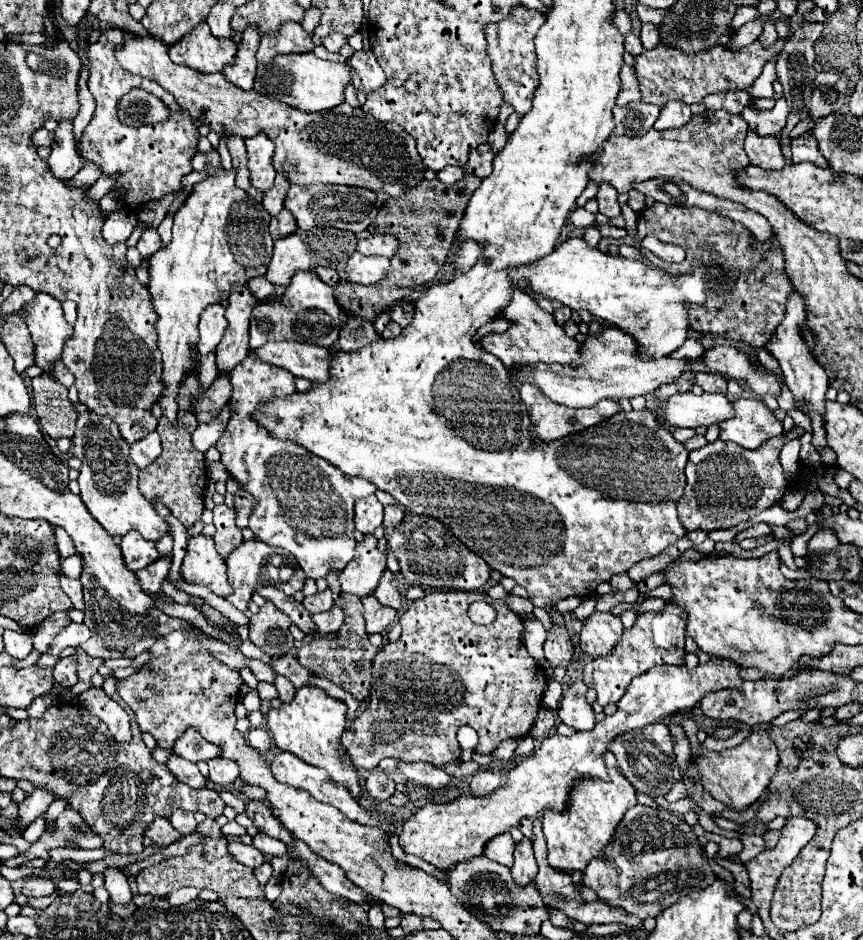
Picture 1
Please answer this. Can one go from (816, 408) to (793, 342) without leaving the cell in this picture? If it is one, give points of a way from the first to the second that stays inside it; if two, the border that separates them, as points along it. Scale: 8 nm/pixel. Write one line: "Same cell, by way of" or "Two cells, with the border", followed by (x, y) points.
Same cell, by way of (819, 381)

